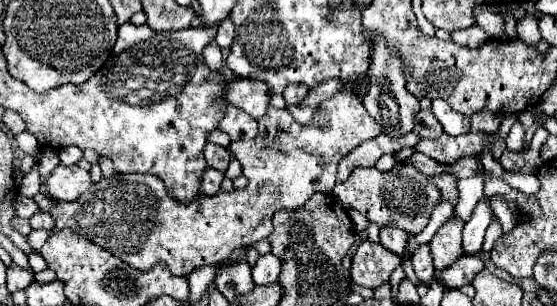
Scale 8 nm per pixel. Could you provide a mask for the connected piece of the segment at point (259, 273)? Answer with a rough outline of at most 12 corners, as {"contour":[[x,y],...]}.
{"contour":[[260,255],[252,269],[256,285],[268,285],[280,275],[280,259]]}

